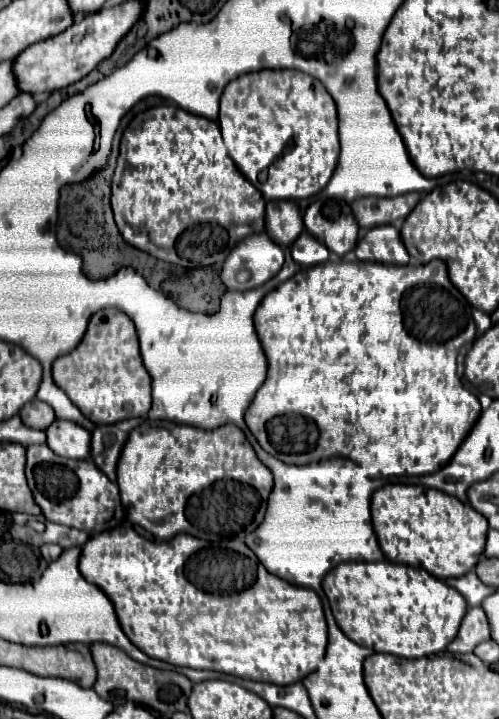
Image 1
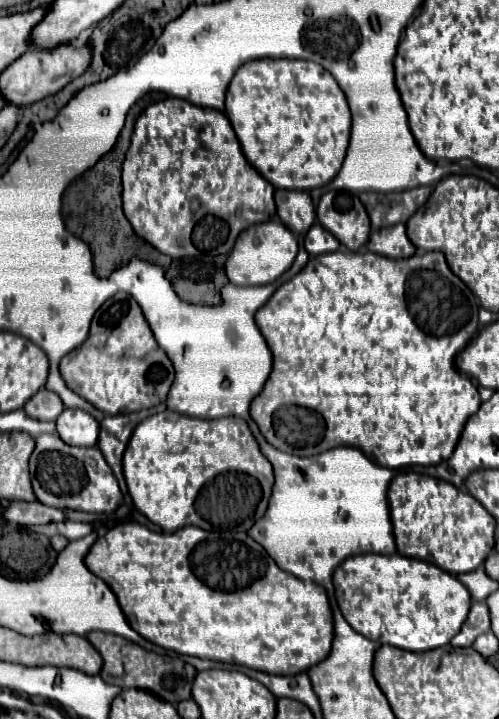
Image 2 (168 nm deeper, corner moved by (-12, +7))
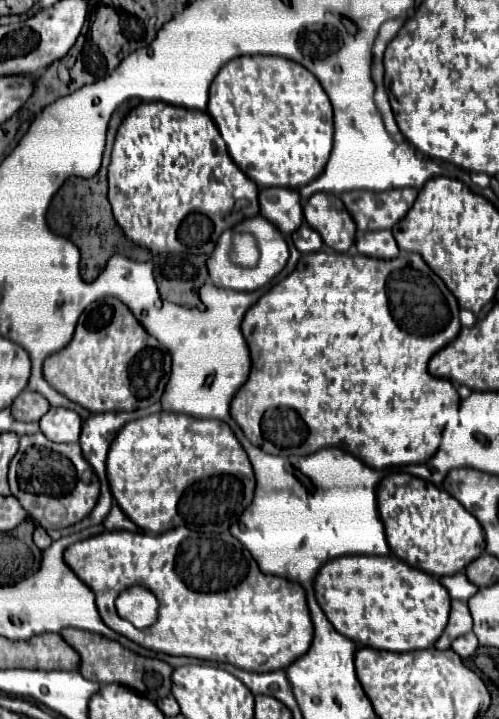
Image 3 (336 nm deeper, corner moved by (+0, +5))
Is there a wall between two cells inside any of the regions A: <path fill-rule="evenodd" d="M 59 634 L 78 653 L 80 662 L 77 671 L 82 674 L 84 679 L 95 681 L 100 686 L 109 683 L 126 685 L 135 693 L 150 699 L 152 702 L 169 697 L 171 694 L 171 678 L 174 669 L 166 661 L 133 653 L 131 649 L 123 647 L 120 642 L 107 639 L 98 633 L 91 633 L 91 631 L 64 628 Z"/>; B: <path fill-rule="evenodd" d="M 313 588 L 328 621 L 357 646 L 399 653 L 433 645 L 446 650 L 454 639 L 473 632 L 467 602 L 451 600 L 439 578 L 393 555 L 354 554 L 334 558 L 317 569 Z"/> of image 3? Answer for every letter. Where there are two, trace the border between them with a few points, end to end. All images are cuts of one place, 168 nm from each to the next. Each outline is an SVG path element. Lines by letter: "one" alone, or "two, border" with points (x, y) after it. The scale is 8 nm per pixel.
A: one
B: two, border (451, 600), (447, 623), (434, 644)

